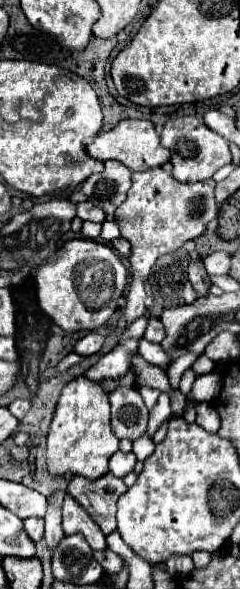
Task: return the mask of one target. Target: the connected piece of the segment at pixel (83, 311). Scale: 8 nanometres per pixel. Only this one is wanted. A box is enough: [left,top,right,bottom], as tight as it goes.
[35,239,127,333]

